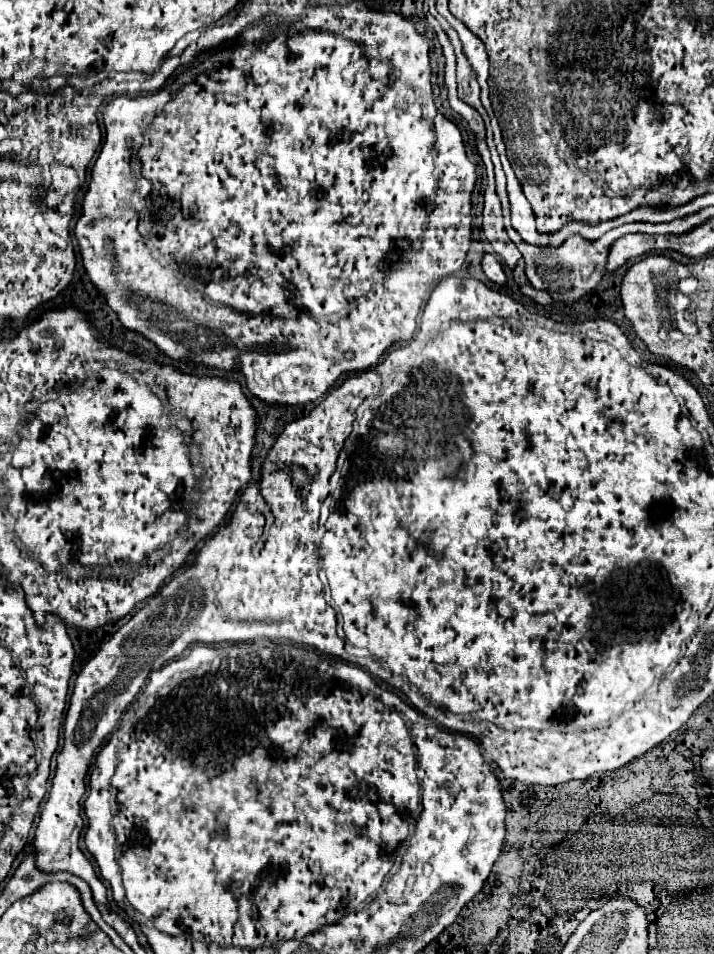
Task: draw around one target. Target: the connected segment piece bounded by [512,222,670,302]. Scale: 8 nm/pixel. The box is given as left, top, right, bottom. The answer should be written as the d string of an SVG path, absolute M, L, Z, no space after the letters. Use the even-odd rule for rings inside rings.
M632 222L632 224L624 224L624 226L618 226L610 232L606 232L598 242L586 242L580 234L574 234L570 236L564 244L560 246L550 246L550 248L540 248L540 246L530 246L528 242L522 242L522 238L514 236L512 240L516 242L518 250L522 252L522 258L526 260L526 276L530 280L530 284L538 290L546 290L550 292L550 296L554 300L564 300L564 302L572 302L572 300L578 300L580 296L592 292L602 274L604 274L604 266L606 266L606 256L608 256L608 248L610 244L620 238L622 234L630 234L630 232L646 232L646 234L668 234L668 228L670 228L670 222L662 222L662 224L654 224L654 222ZM584 258L592 260L594 264L594 278L590 278L590 282L586 282L582 278L582 266L584 266Z

